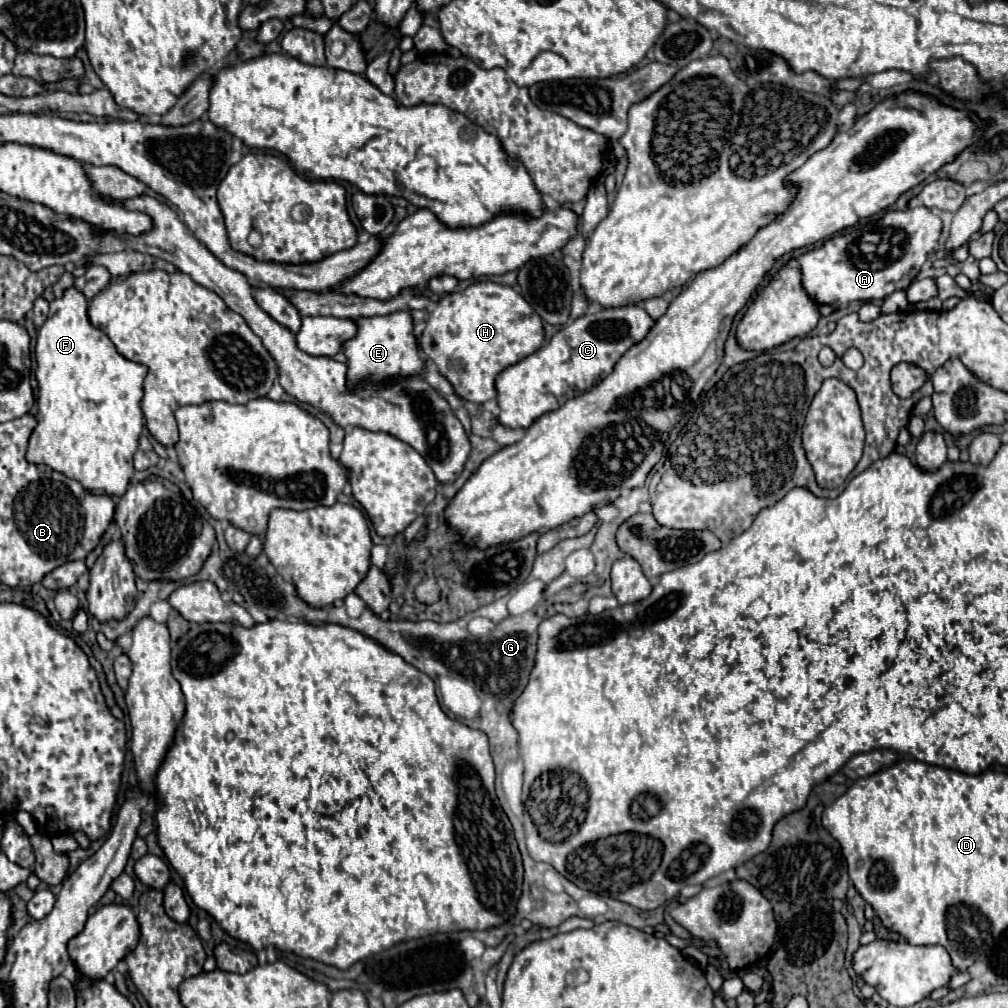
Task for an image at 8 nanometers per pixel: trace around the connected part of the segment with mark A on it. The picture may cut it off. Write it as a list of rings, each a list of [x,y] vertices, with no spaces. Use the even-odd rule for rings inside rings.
[[[925,206],[885,212],[881,222],[871,220],[865,226],[861,224],[855,230],[847,230],[845,234],[835,234],[833,238],[823,242],[823,246],[801,254],[797,258],[801,266],[801,284],[817,304],[845,306],[847,302],[853,300],[883,300],[893,292],[905,290],[910,285],[921,270],[923,262],[931,256],[931,252],[935,252],[935,248],[939,248],[939,236],[941,236],[941,218],[935,216]]]

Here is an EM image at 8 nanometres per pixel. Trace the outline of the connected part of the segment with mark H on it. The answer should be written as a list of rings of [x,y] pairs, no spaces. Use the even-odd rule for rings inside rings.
[[[479,282],[463,292],[439,298],[437,308],[429,314],[419,346],[463,400],[483,404],[497,398],[497,374],[539,350],[543,338],[543,320],[519,292],[511,286]]]

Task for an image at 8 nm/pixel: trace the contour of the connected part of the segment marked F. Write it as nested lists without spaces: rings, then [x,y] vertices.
[[[75,288],[65,290],[63,298],[49,304],[49,316],[37,332],[35,346],[35,378],[37,378],[37,426],[29,438],[27,462],[45,464],[55,472],[65,474],[81,482],[89,494],[97,496],[123,496],[133,468],[133,456],[139,446],[139,436],[143,430],[143,376],[147,368],[125,360],[113,346],[113,342],[87,318],[87,300],[75,292]]]

